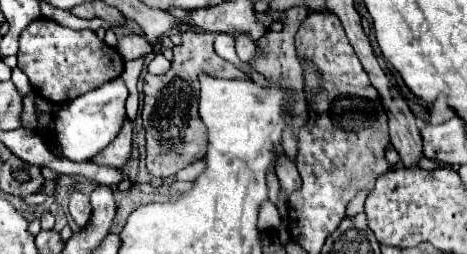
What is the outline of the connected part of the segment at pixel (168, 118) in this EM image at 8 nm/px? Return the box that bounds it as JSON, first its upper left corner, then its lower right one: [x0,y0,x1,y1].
[144,30,250,178]

